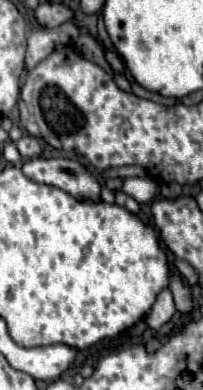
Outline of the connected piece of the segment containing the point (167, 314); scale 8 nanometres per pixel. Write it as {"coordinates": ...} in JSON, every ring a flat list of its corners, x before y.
{"coordinates":[[164,289,158,295,158,299,156,299,154,307,150,309,150,313,146,315,146,323,148,323,150,329,158,331,162,325,172,321,174,313,176,313,176,307,174,307,174,301,172,301,172,293,170,293,170,289]]}

